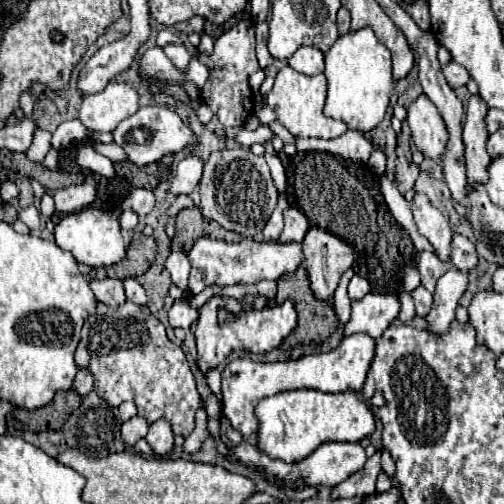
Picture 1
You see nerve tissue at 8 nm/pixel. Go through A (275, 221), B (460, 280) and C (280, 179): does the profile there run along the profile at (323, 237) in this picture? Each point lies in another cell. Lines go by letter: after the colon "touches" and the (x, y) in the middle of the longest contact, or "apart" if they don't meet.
A: apart
B: apart
C: apart

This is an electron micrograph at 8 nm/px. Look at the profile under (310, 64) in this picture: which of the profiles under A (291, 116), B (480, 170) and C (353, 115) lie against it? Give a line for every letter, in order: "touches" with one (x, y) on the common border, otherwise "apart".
A: touches (301, 72)
B: apart
C: touches (323, 63)

